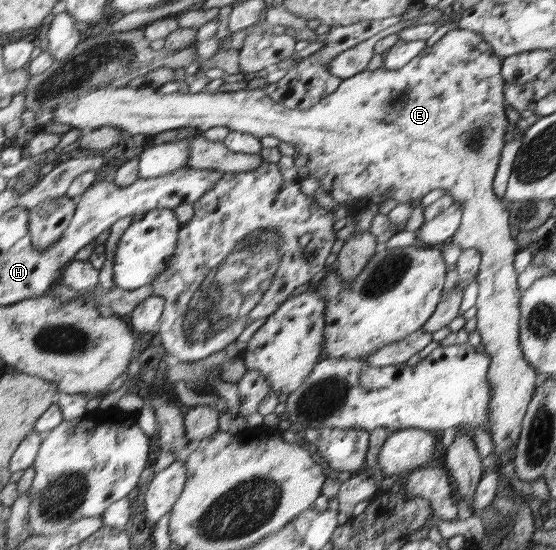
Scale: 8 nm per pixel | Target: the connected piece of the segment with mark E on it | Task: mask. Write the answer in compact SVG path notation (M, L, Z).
M454 29L448 31L440 40L429 47L425 47L422 53L414 58L408 65L400 70L387 70L383 67L370 72L365 69L363 72L356 74L348 79L343 79L343 82L336 88L335 92L332 92L329 96L326 96L324 100L320 100L320 103L316 106L312 106L310 110L288 110L281 104L274 102L274 99L270 99L263 90L260 90L254 85L247 89L240 89L236 92L206 92L198 94L181 94L180 92L172 92L172 94L162 94L162 92L156 92L154 89L145 85L133 86L133 87L121 87L121 88L100 88L97 90L86 89L70 92L68 95L62 96L57 102L53 113L52 123L61 123L75 127L76 129L92 130L102 129L104 126L114 127L120 129L122 132L126 132L129 135L158 135L166 131L173 129L180 129L183 127L190 128L194 132L202 133L218 126L226 126L230 128L230 131L246 132L253 136L262 139L266 136L276 137L281 142L286 142L292 145L298 154L303 154L308 157L308 163L305 168L299 170L300 181L306 180L306 178L316 178L320 186L330 194L332 200L338 203L348 202L354 200L356 202L360 200L368 200L368 198L376 198L376 205L384 203L386 200L394 199L397 203L411 203L417 198L422 199L428 192L437 188L443 188L446 190L453 202L462 206L461 224L458 227L456 234L448 241L450 243L457 244L463 251L477 248L481 252L481 263L479 273L475 280L479 283L479 289L477 292L477 325L476 329L479 335L482 336L481 344L484 345L484 352L489 354L492 358L492 364L489 366L488 377L492 383L492 394L489 402L489 433L492 437L493 451L492 454L498 454L498 456L504 456L504 454L516 453L517 441L520 440L521 425L524 424L524 416L526 409L529 408L529 402L533 398L533 390L536 387L536 377L538 374L535 372L529 363L527 362L523 350L521 349L520 330L521 330L521 296L522 293L518 291L518 272L514 269L514 257L517 256L517 247L515 240L512 239L510 232L512 227L510 226L510 214L508 203L503 200L498 200L493 192L493 180L498 168L498 162L500 162L500 152L504 147L504 134L506 134L506 114L504 114L504 80L500 76L500 64L503 64L498 60L498 56L494 55L493 47L482 38L481 34L474 32L473 30L466 29Z

